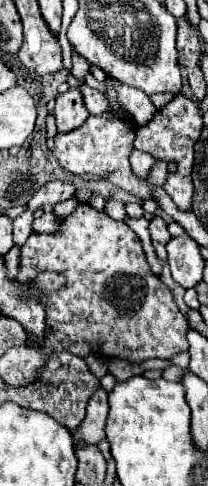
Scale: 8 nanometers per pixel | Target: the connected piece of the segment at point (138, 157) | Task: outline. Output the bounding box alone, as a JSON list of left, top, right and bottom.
[131,150,155,178]

